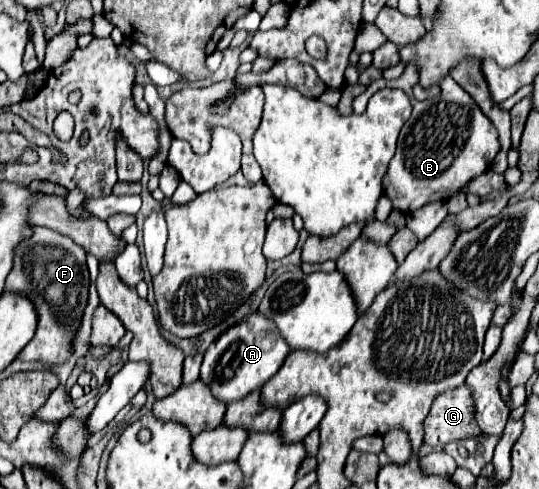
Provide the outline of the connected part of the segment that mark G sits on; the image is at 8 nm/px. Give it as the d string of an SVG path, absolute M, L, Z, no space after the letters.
M462 384L436 396L424 428L424 442L430 446L444 446L454 440L482 436L482 430L474 420L474 398L470 388Z

